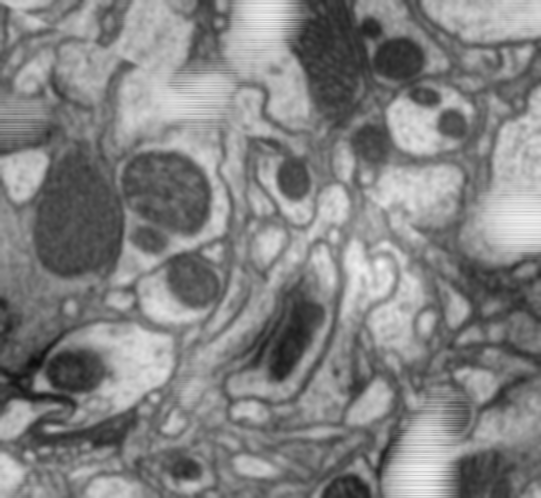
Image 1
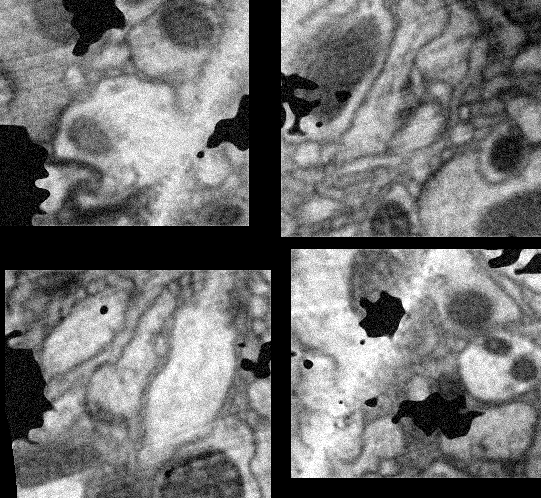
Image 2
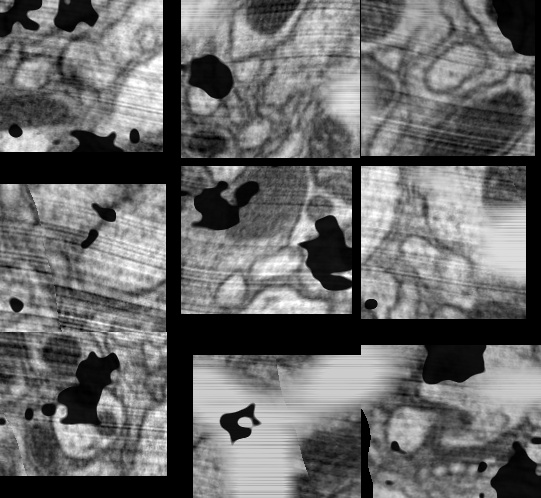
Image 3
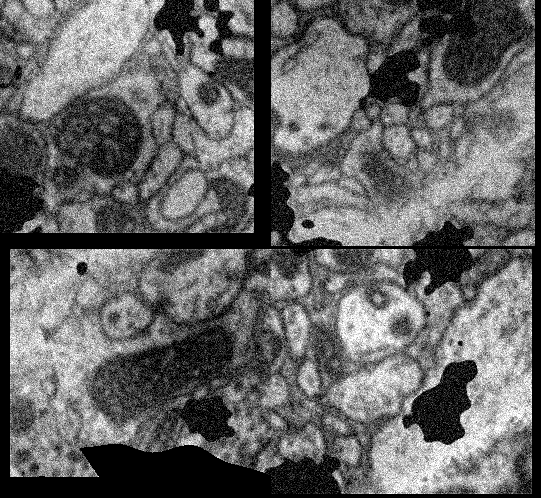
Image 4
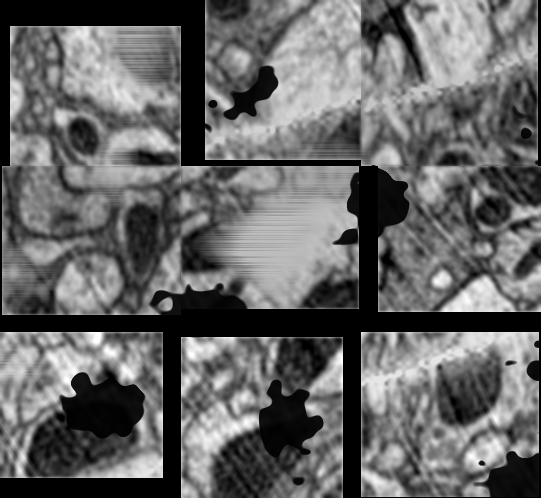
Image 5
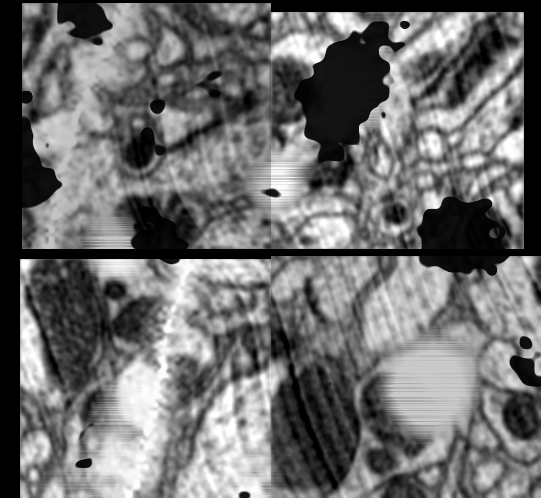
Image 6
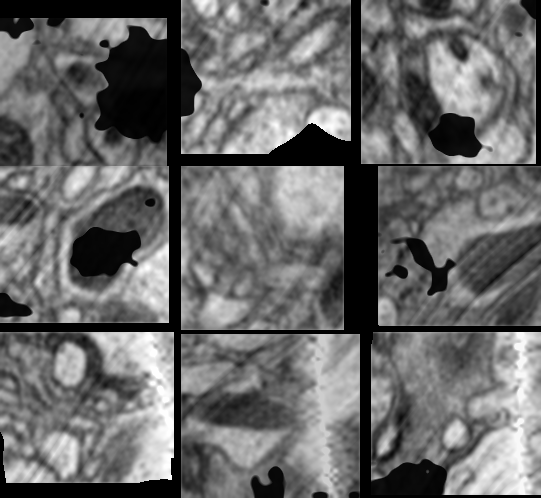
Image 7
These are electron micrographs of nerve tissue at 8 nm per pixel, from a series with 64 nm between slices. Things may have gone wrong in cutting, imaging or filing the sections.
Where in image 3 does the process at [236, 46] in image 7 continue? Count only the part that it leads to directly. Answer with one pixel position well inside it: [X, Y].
[252, 136]

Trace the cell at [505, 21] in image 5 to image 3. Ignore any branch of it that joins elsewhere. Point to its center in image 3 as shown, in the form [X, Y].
[387, 138]

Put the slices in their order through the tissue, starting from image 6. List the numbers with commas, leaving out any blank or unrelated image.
6, 1, 2, 3, 4, 7, 5

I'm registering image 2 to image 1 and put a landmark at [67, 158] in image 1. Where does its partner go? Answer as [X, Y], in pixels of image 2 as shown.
[103, 481]

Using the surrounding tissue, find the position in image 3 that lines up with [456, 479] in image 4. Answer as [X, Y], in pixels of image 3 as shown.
[129, 311]

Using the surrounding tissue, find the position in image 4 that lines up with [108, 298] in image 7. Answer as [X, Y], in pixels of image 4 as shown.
[478, 92]

